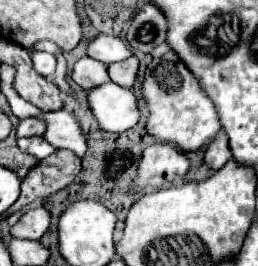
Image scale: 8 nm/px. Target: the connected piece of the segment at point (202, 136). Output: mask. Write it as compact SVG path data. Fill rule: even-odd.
M169 50L161 58L151 60L145 72L143 94L149 104L147 132L157 136L161 142L171 142L183 150L197 150L207 140L211 142L221 130L219 112L213 100L205 94L197 76L177 58L173 50Z

